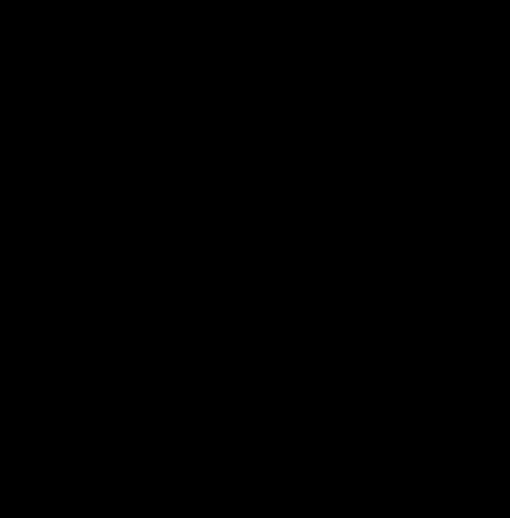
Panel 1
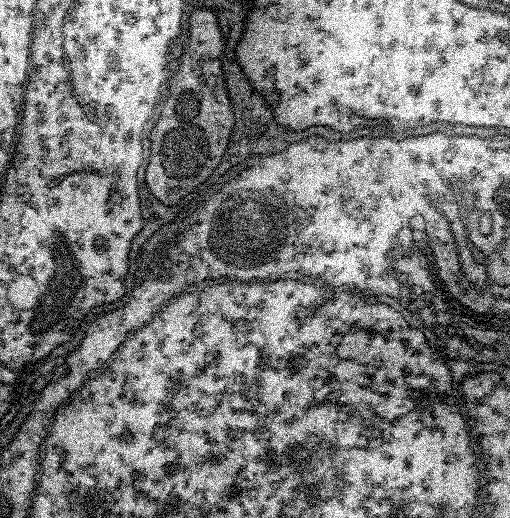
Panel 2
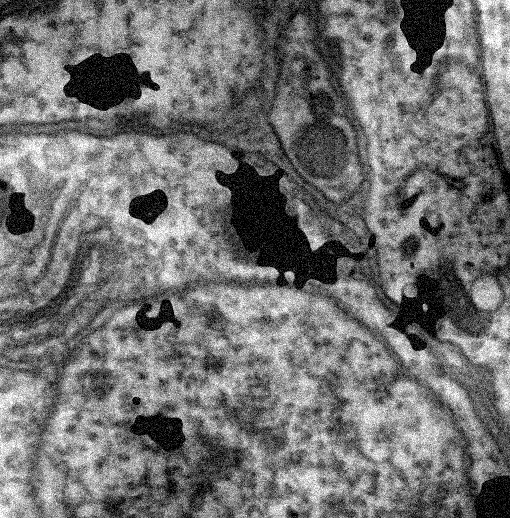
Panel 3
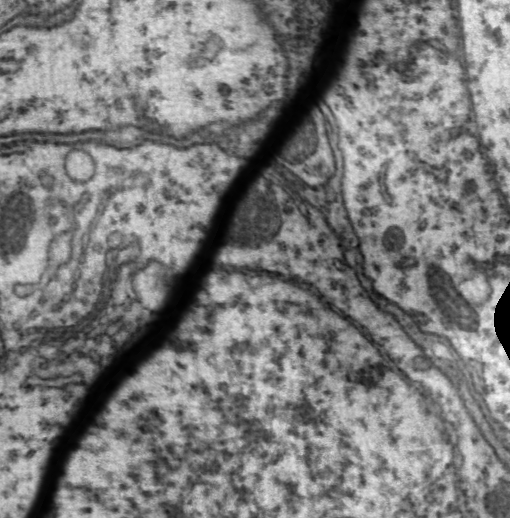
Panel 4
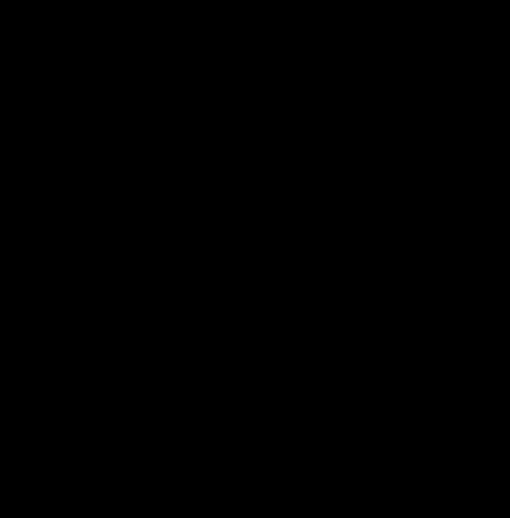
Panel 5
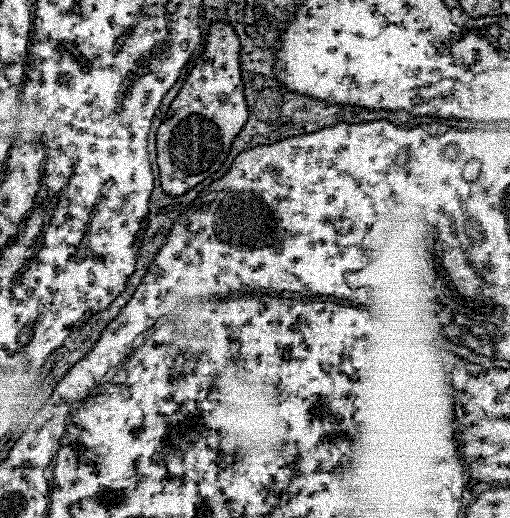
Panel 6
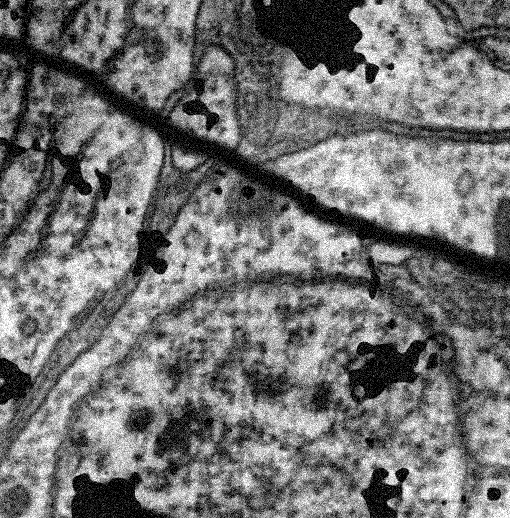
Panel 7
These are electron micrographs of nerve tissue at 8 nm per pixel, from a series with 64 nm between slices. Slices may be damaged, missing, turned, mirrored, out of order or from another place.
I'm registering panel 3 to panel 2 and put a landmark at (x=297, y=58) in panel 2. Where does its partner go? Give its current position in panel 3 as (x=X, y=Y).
(x=212, y=58)

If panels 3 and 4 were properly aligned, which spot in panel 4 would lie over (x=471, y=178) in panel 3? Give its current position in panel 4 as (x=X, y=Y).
(x=452, y=167)

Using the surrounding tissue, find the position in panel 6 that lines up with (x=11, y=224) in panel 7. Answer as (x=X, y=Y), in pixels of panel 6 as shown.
(x=6, y=235)

